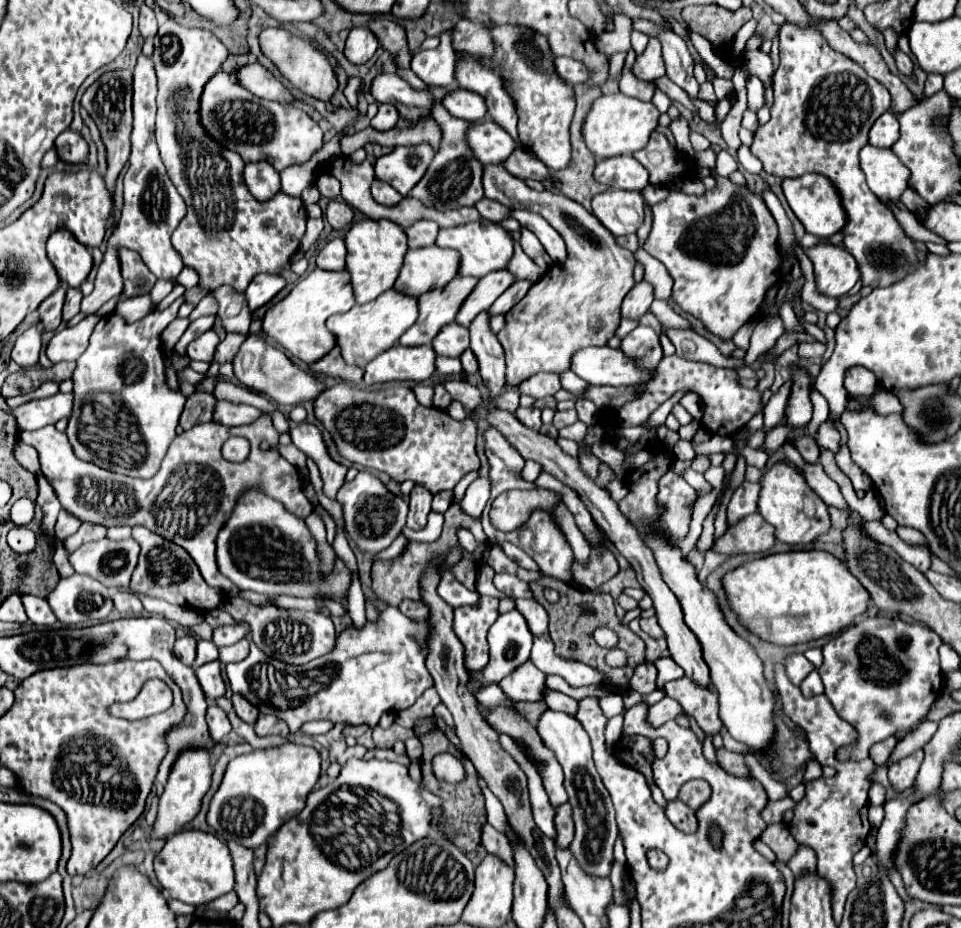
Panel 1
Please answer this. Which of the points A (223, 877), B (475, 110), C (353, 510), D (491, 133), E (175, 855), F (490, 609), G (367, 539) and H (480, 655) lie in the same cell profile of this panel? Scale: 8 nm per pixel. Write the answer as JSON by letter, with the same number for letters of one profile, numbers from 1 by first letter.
{"A":1,"B":2,"C":3,"D":4,"E":1,"F":5,"G":3,"H":5}

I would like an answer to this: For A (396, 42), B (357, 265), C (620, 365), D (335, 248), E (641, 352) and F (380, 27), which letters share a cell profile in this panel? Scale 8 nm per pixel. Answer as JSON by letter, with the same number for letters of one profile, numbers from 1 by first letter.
{"A":1,"B":2,"C":3,"D":4,"E":5,"F":1}

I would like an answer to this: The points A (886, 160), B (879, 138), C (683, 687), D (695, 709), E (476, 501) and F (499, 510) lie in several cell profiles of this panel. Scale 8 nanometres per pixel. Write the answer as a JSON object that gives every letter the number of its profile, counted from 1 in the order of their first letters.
{"A":1,"B":2,"C":3,"D":3,"E":4,"F":5}

